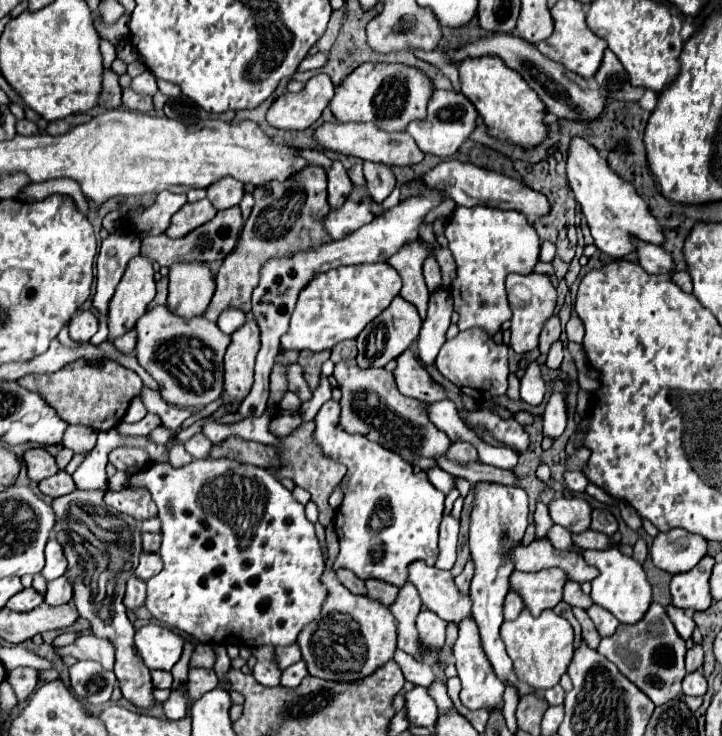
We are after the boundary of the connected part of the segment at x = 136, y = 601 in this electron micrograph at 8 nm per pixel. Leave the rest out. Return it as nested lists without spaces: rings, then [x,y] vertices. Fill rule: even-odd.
[[[132,576],[126,584],[126,594],[124,594],[124,606],[126,608],[136,608],[142,606],[146,598],[146,584],[142,580],[138,580],[136,576]]]

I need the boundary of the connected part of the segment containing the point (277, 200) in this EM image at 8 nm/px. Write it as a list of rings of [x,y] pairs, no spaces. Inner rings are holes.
[[[308,166],[294,172],[286,182],[268,182],[256,186],[254,208],[244,222],[238,246],[228,254],[216,274],[216,292],[204,314],[210,322],[216,322],[220,312],[226,308],[250,310],[250,296],[260,280],[262,266],[272,258],[292,256],[294,252],[314,250],[328,244],[332,238],[322,228],[322,216],[330,210],[326,200],[326,170],[322,166]]]

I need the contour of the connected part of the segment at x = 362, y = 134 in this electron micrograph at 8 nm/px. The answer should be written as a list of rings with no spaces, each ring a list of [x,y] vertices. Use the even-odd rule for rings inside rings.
[[[324,122],[314,130],[314,140],[326,148],[334,150],[340,154],[356,156],[362,160],[372,160],[372,162],[384,162],[392,166],[406,166],[406,164],[418,164],[424,154],[416,146],[416,142],[408,136],[408,132],[384,132],[376,128],[374,124],[360,124],[360,122],[350,122],[350,124],[340,124],[340,122]]]

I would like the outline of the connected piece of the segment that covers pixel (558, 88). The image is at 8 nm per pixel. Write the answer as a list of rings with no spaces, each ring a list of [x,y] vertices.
[[[494,34],[494,36],[488,36],[488,38],[482,38],[482,40],[476,40],[456,52],[448,52],[450,58],[454,62],[460,62],[464,60],[466,56],[482,56],[482,54],[496,54],[496,56],[502,56],[502,60],[514,68],[516,72],[520,72],[524,76],[524,80],[528,82],[528,86],[532,90],[536,90],[536,94],[540,96],[540,100],[546,104],[548,112],[556,114],[558,118],[568,118],[568,120],[592,120],[592,118],[598,118],[602,114],[602,108],[604,108],[604,96],[600,90],[590,90],[586,80],[582,80],[580,76],[574,76],[574,72],[562,68],[562,64],[542,56],[538,52],[536,46],[528,44],[526,40],[522,38],[516,38],[516,36],[510,36],[510,34]]]

